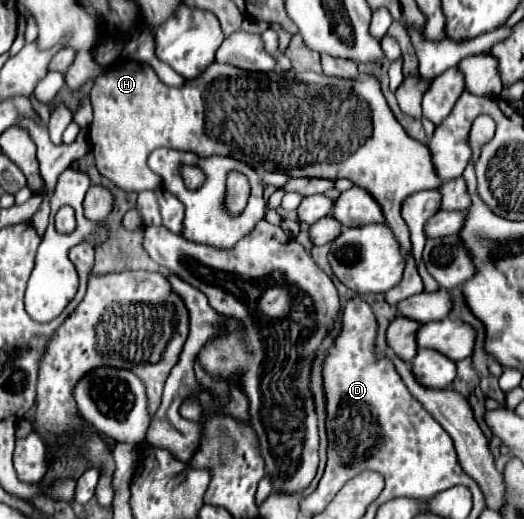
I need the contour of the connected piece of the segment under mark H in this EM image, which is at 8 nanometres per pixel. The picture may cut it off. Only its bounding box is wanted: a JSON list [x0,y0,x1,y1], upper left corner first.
[90,59,444,251]

